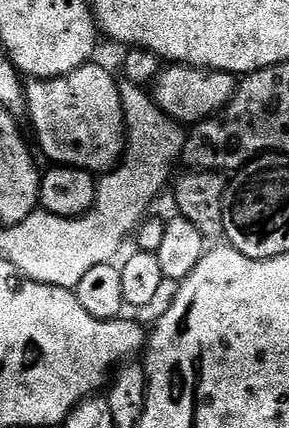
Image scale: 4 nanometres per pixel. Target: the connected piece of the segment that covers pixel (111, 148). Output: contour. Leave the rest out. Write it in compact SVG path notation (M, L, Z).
M89 62L55 80L32 79L26 85L27 110L39 148L51 162L103 174L119 163L125 151L125 125L119 97L120 81L95 63Z

